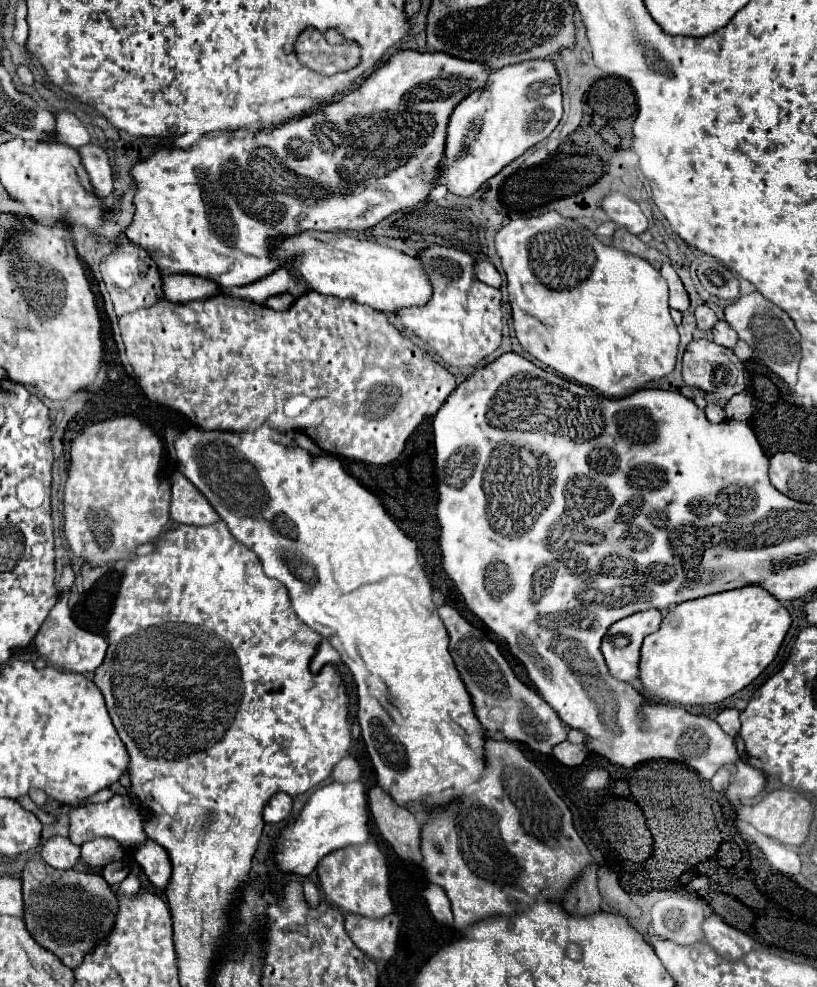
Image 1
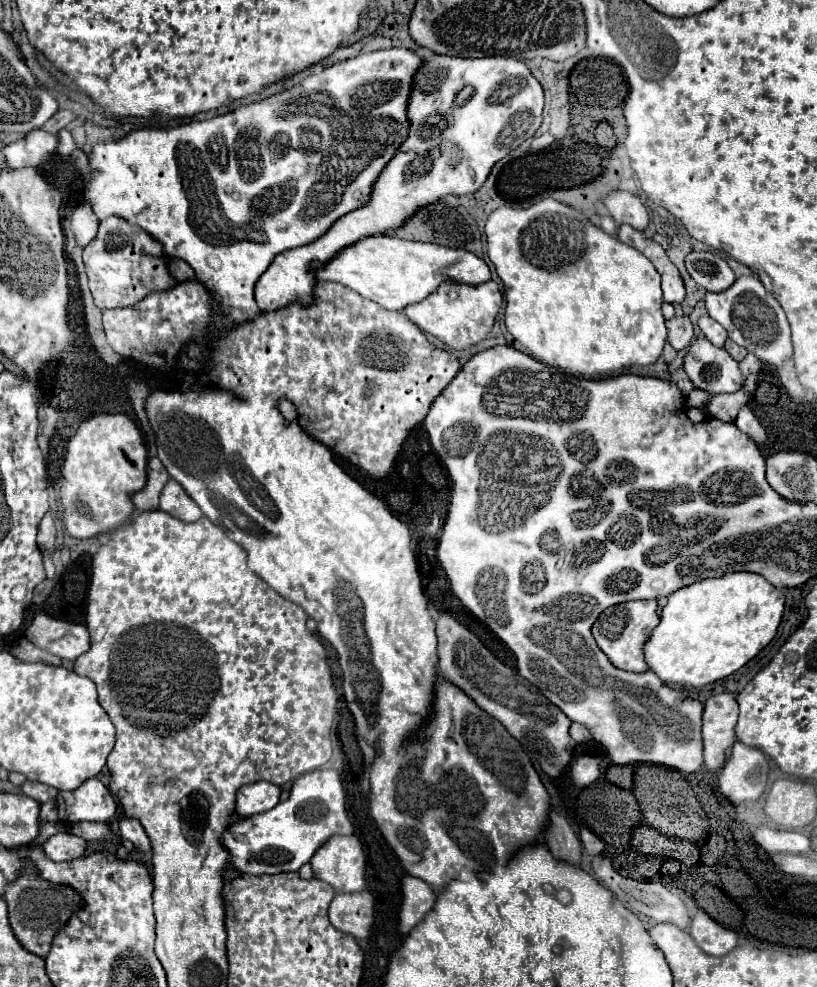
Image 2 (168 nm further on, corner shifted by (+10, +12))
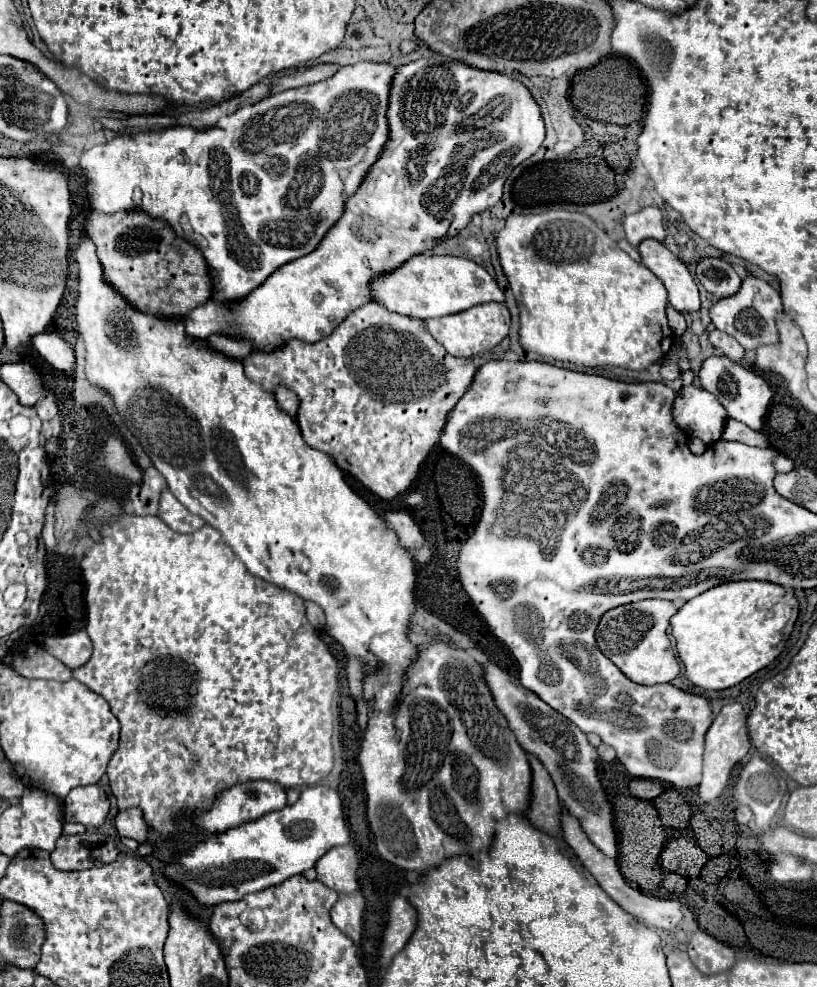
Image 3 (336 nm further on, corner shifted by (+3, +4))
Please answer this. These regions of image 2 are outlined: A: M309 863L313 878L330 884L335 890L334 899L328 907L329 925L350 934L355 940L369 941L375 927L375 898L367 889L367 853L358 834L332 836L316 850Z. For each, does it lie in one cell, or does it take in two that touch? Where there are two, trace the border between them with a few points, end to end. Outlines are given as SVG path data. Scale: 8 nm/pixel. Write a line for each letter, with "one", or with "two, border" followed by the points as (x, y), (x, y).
A: two, border (367, 889), (351, 892), (335, 893)

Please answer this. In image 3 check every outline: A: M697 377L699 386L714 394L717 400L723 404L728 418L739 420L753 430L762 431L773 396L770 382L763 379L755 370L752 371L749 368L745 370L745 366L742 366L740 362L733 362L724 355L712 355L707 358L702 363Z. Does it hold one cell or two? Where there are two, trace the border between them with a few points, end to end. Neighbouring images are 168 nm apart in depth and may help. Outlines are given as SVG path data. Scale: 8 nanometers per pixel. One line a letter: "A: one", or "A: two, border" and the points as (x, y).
A: one

